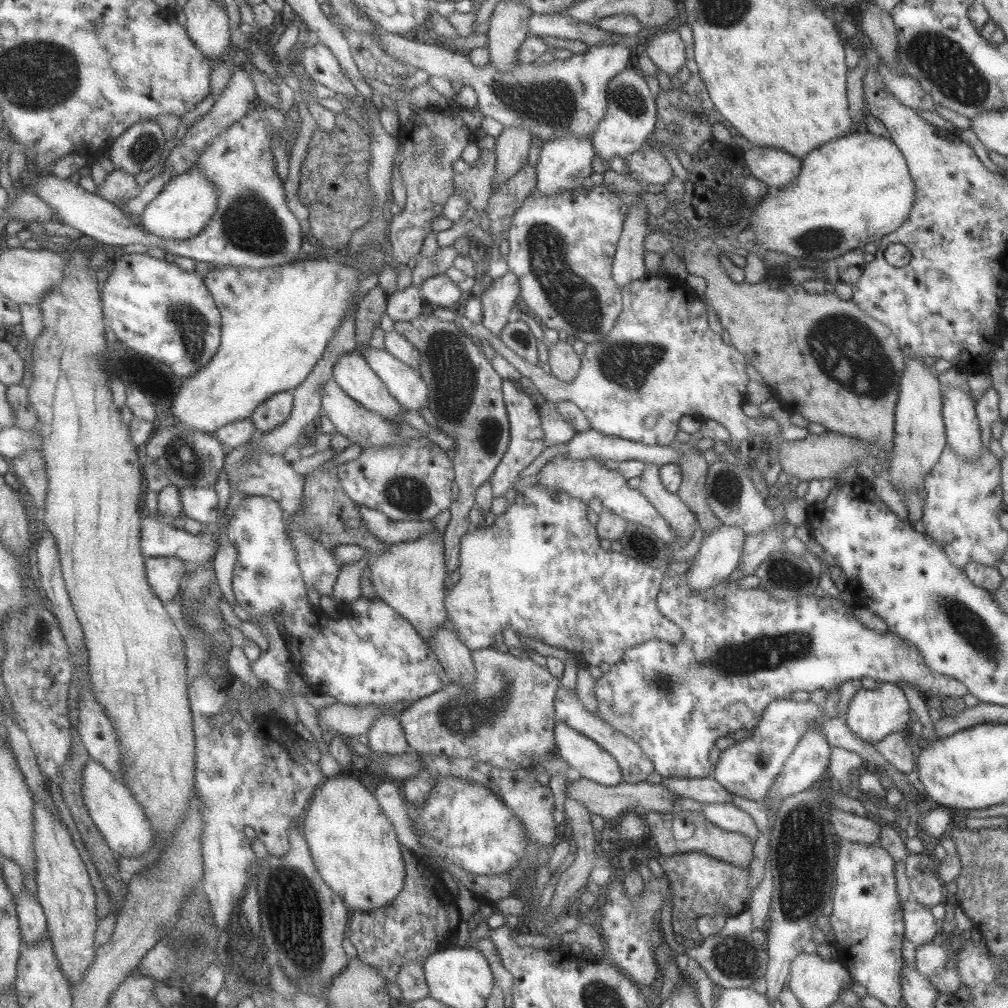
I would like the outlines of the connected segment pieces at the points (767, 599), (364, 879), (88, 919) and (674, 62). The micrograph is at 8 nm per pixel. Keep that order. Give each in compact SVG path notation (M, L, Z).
M682 573L673 577L664 577L656 596L656 607L667 620L682 630L682 639L674 644L673 650L649 650L649 642L646 641L643 644L625 649L623 658L615 664L610 664L609 671L604 672L594 682L593 694L597 700L595 712L614 729L633 739L653 763L654 772L660 774L661 777L705 778L711 770L707 753L713 748L713 742L716 738L731 735L734 730L745 729L749 731L759 722L767 705L771 705L773 701L790 699L793 692L811 693L817 690L829 692L837 689L842 682L860 679L864 676L872 678L878 684L890 682L897 685L898 682L908 682L914 686L920 678L933 672L925 664L919 651L906 640L897 637L890 629L887 629L885 633L883 631L879 633L877 630L865 627L861 622L857 622L857 618L853 615L854 608L851 603L841 602L835 597L816 597L813 594L811 596L790 596L787 600L775 600L760 588L739 589L735 581L728 582L726 578L707 590L697 591L690 589L686 583L685 573Z
M343 771L316 788L313 801L304 813L302 828L317 868L328 886L338 892L352 911L383 908L397 900L405 888L407 873L403 844L387 817L376 794L368 790L361 779Z
M34 796L36 800L36 853L38 860L38 870L35 878L37 879L38 884L38 896L39 902L43 906L45 913L47 914L48 919L48 933L47 935L51 937L51 941L53 941L55 951L57 952L57 959L59 959L59 963L61 963L61 969L63 969L63 973L65 973L65 977L69 979L69 982L72 984L72 987L85 980L85 973L91 969L93 963L95 963L95 959L97 959L97 950L99 945L96 942L96 933L98 932L98 926L100 925L99 916L97 916L97 896L95 896L95 888L93 888L93 882L91 882L91 878L89 878L89 872L87 872L87 864L81 860L81 856L79 856L79 850L75 848L75 842L73 842L73 838L69 835L69 830L67 826L62 823L61 820L58 819L58 816L55 816L52 812L50 812L50 808L42 802L42 800L38 800L36 796Z
M661 28L649 39L646 53L653 65L667 77L677 75L685 65L685 46L677 30Z

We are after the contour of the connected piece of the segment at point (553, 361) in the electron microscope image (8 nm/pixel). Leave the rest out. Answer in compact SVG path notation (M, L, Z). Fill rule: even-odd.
M561 337L556 344L550 344L550 372L563 382L573 382L579 372L579 357L573 351L572 341Z

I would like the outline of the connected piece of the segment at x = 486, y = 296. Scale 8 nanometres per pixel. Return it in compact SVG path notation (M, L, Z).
M509 269L502 277L493 279L481 298L484 306L482 323L496 336L501 336L503 329L514 318L515 306L521 305L521 283L518 274Z

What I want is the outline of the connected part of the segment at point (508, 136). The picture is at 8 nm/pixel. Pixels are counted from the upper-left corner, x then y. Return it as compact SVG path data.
M522 126L506 127L496 137L497 172L494 178L494 190L495 184L507 182L527 164L531 144L533 144L531 131Z

